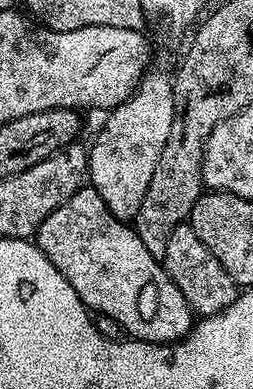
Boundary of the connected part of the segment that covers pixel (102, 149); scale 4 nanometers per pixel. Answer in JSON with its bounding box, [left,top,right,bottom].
[87,74,175,223]

